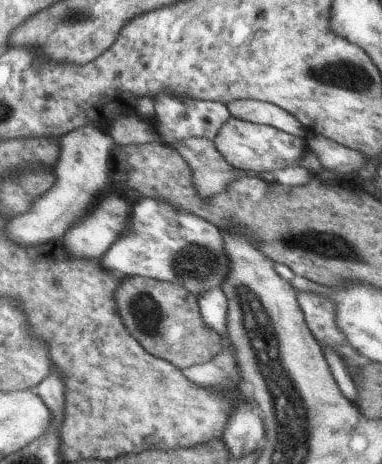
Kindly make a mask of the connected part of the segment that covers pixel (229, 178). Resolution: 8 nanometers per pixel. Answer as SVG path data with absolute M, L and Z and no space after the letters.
M192 138L176 144L175 149L183 155L191 168L191 181L198 197L208 201L222 195L229 185L254 172L231 165L216 148L215 141L207 138Z

